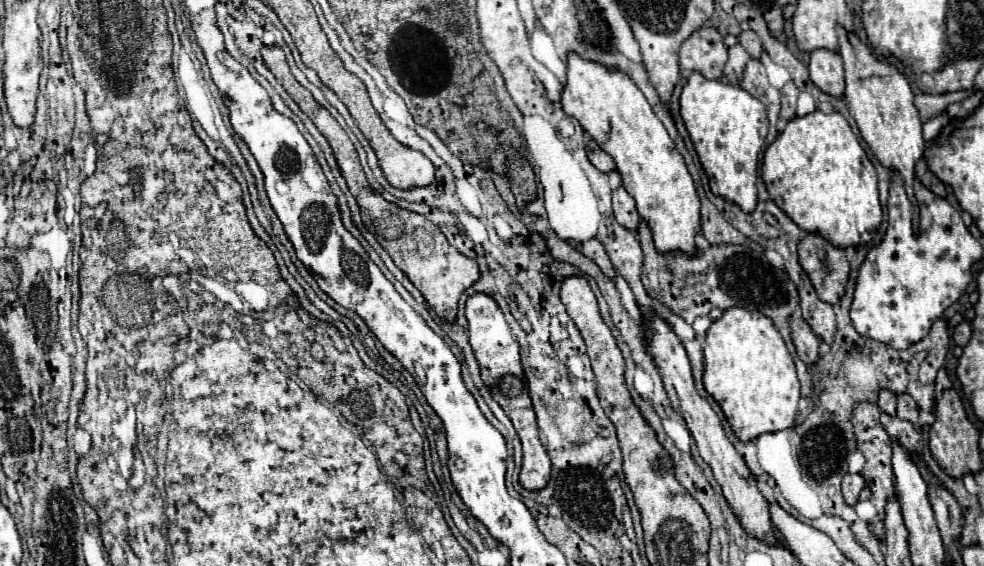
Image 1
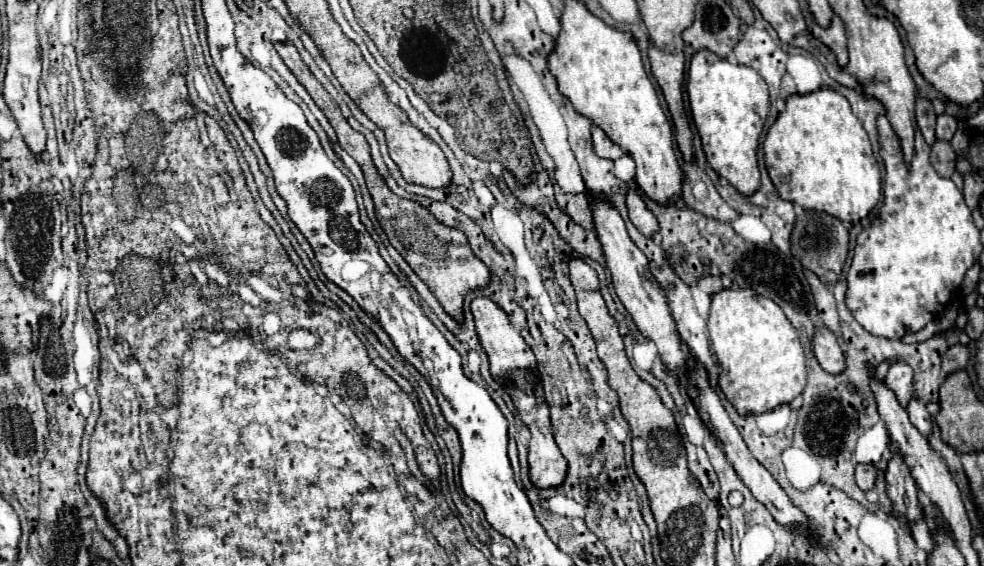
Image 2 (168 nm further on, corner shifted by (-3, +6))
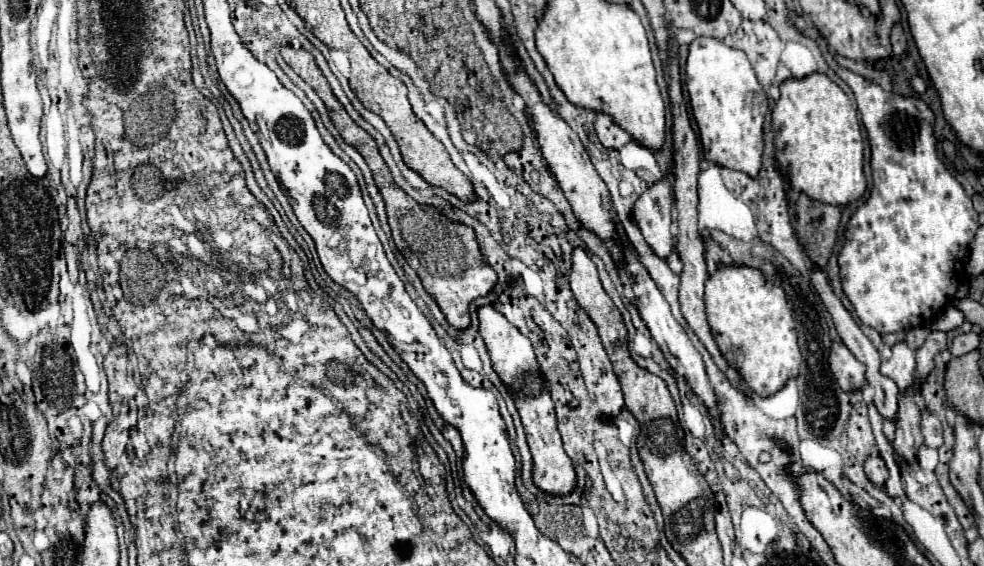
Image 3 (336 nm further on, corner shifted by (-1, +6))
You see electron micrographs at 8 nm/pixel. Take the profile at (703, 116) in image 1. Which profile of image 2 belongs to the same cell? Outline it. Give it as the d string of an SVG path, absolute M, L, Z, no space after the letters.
M698 50L690 62L686 88L708 164L742 194L754 194L760 188L756 150L770 106L766 82L750 66L730 64L710 50Z

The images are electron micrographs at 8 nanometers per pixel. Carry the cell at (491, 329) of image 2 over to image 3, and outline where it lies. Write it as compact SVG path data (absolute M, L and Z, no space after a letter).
M482 306L478 308L478 320L480 320L480 334L484 338L484 344L488 348L494 372L500 376L504 382L506 390L516 402L516 408L520 412L524 430L526 430L526 440L532 452L532 480L534 484L544 490L546 494L562 496L568 494L574 488L576 474L570 458L566 456L562 448L562 440L556 428L556 414L554 414L554 402L550 398L550 392L546 388L546 382L542 378L540 366L536 362L532 344L526 336L518 332L516 326L512 326L496 308L492 306Z

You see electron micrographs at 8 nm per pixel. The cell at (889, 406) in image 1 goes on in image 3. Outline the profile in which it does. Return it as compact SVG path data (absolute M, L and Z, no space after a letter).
M904 342L894 344L892 346L892 358L882 362L880 370L882 370L882 374L890 376L902 392L906 392L916 382L914 352Z

